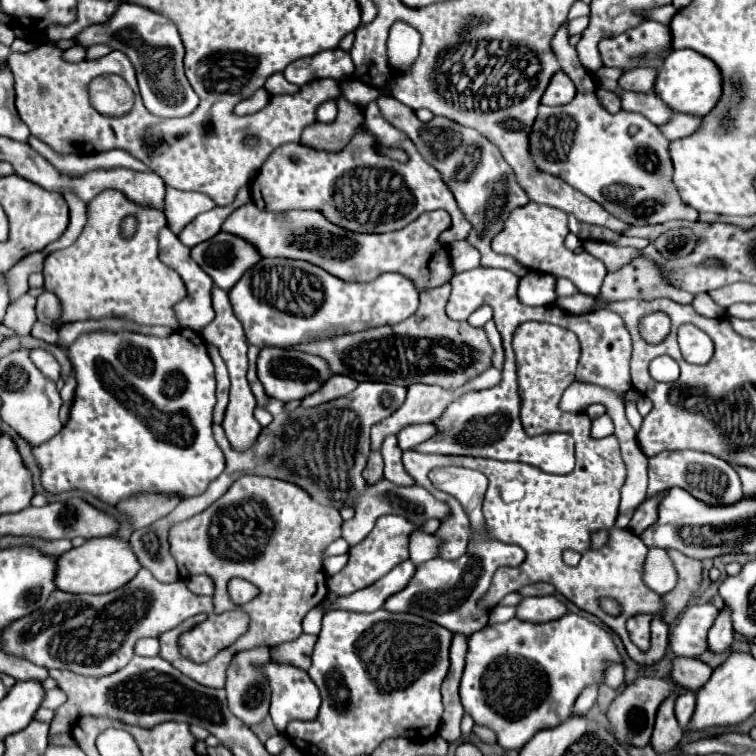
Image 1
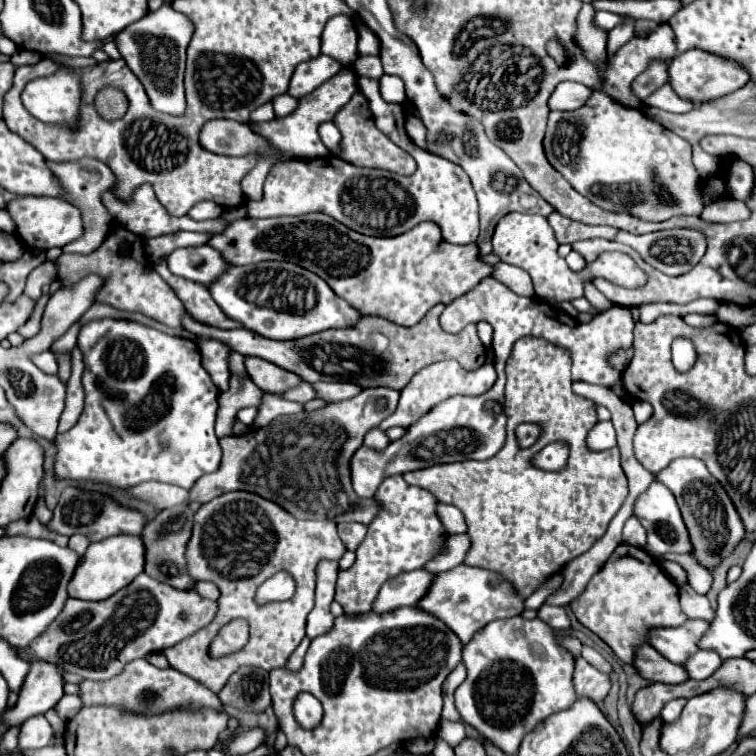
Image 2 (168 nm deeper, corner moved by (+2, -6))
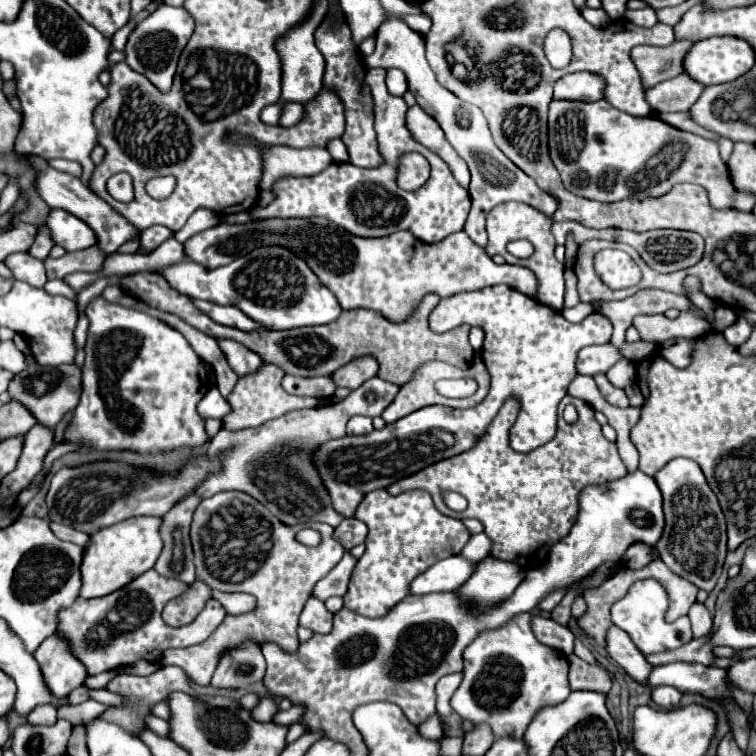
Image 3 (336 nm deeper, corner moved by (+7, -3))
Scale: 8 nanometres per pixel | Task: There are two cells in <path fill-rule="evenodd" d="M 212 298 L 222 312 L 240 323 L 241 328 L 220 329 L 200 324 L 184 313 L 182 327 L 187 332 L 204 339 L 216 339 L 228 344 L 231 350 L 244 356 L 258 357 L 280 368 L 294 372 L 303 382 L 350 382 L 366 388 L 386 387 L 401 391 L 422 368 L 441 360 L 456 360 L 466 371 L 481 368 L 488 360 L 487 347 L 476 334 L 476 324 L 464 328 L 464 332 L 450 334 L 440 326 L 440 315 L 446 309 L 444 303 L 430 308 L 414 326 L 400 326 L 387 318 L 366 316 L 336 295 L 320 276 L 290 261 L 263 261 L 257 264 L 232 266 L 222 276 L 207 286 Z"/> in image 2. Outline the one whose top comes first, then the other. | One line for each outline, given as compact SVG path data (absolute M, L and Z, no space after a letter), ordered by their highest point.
M290 261L232 266L207 287L226 316L269 340L299 340L317 332L351 328L363 317L320 276Z
M444 303L430 308L414 326L400 326L387 318L363 315L355 326L331 329L302 337L299 340L269 340L246 327L220 329L200 324L184 313L182 327L187 332L204 339L216 339L228 344L231 350L244 356L258 357L280 368L294 372L303 382L350 382L366 388L386 387L401 391L422 368L441 360L456 360L466 371L481 368L488 360L487 347L476 334L476 324L464 328L464 332L450 334L440 326L440 315L446 309Z

